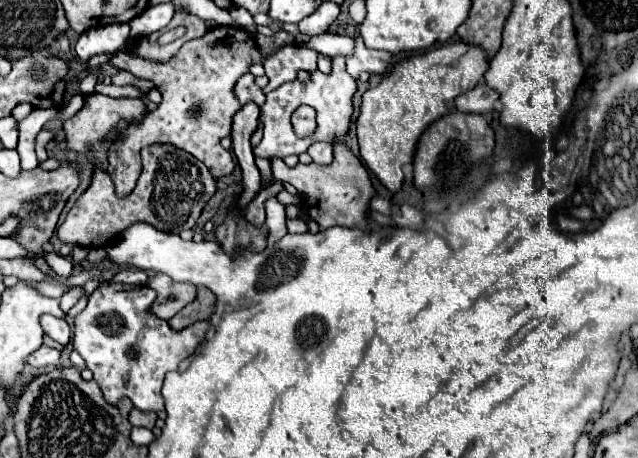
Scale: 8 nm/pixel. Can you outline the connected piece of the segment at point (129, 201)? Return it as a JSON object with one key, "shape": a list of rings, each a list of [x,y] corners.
{"shape":[[[169,144],[143,148],[141,158],[143,172],[137,180],[135,192],[125,198],[117,198],[107,172],[97,170],[91,186],[69,210],[65,222],[57,228],[57,238],[65,244],[77,244],[83,248],[107,248],[123,234],[125,228],[135,222],[145,222],[171,234],[191,230],[197,224],[201,210],[215,194],[215,178],[211,176],[209,168],[195,156],[189,156],[187,152],[181,152]]]}

